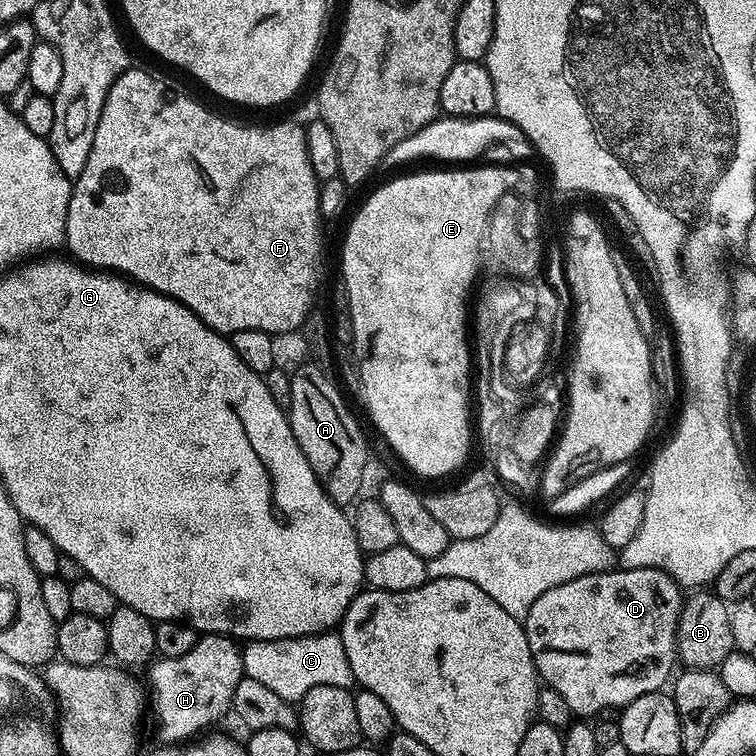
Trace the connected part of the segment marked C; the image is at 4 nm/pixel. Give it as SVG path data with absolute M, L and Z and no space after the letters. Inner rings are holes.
M335 631L285 640L249 640L243 645L240 657L245 676L264 683L274 694L293 702L299 702L306 690L314 690L314 686L351 689L354 684L346 650Z

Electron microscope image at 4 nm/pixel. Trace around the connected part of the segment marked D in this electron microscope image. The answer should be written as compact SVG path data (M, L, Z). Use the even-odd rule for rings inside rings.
M624 568L586 574L546 590L522 621L537 677L562 696L576 718L596 718L606 706L623 708L642 694L661 691L677 663L676 626L682 603L681 585L657 568Z

